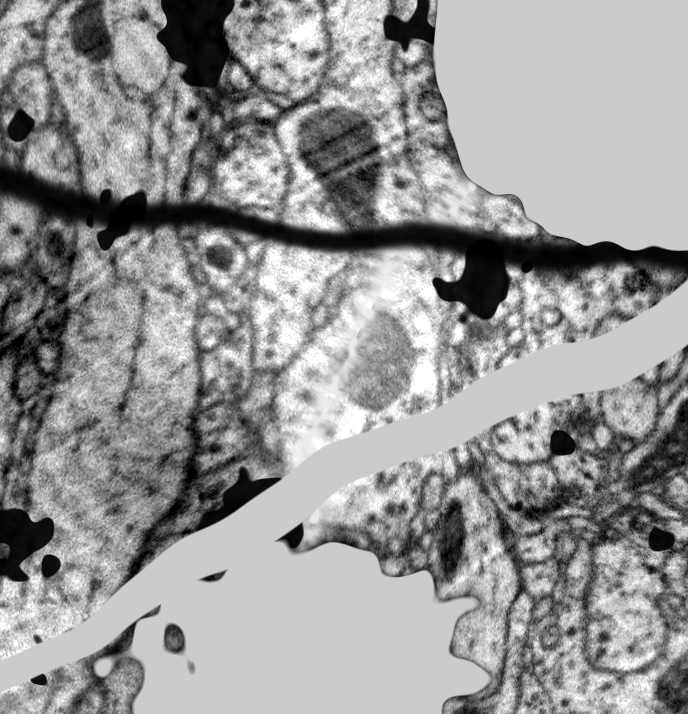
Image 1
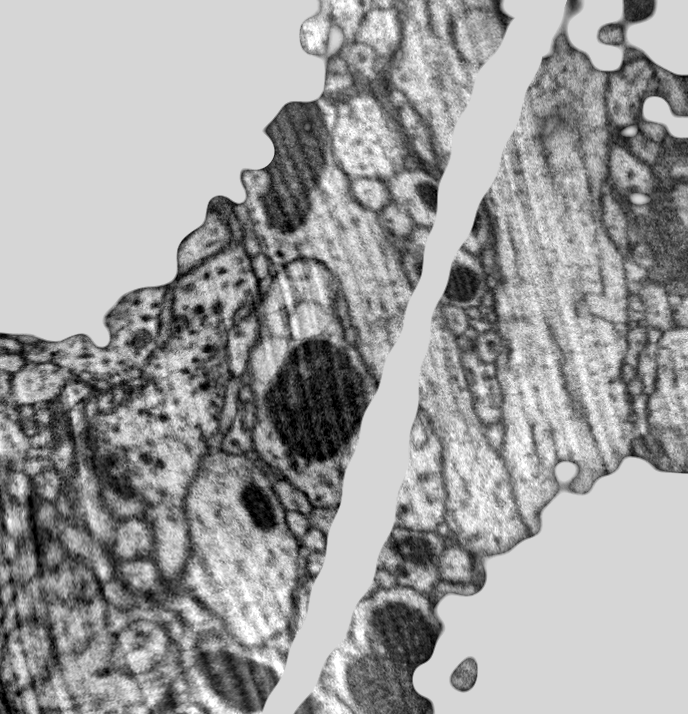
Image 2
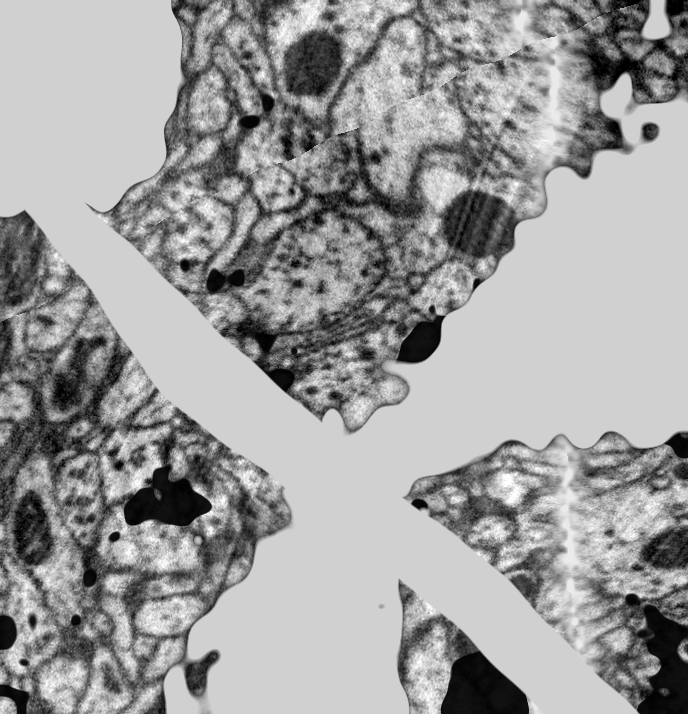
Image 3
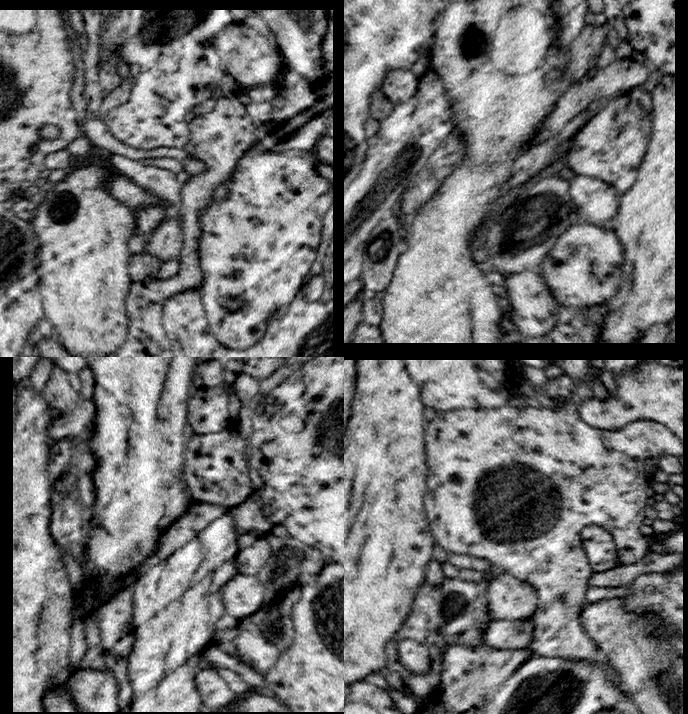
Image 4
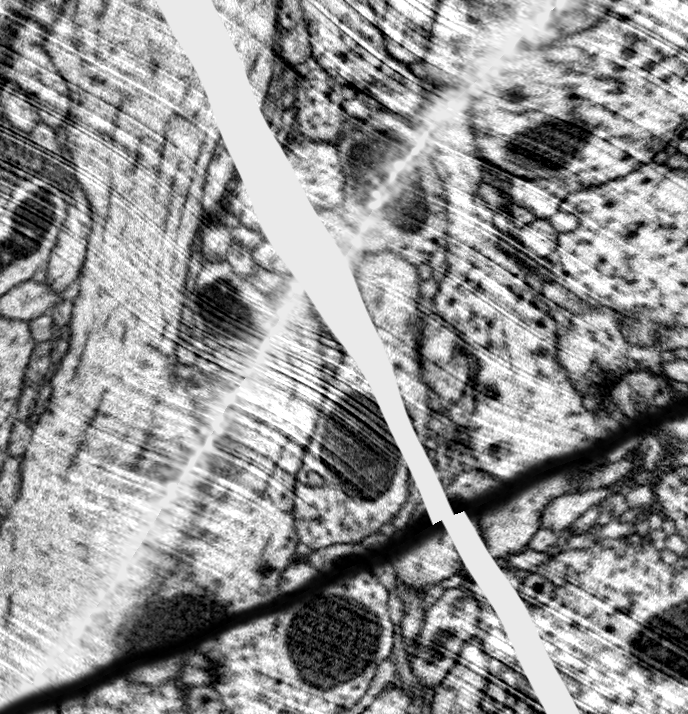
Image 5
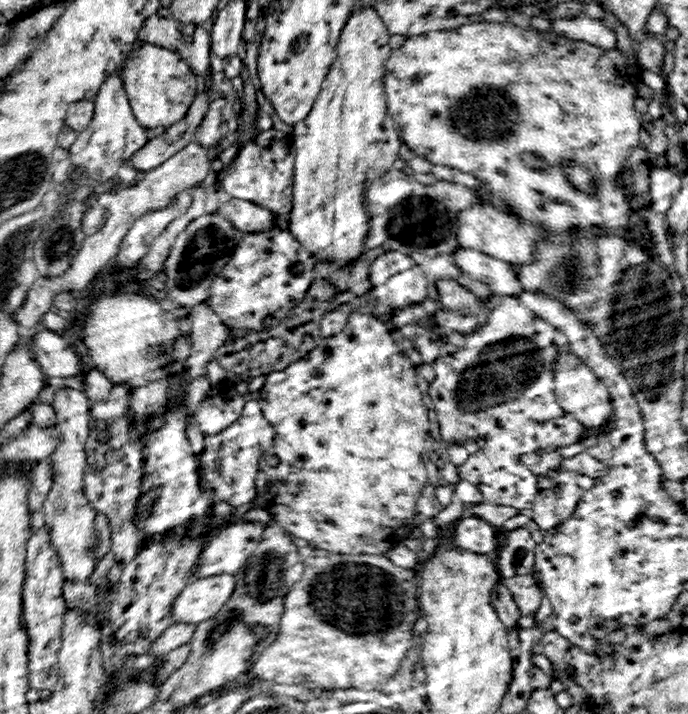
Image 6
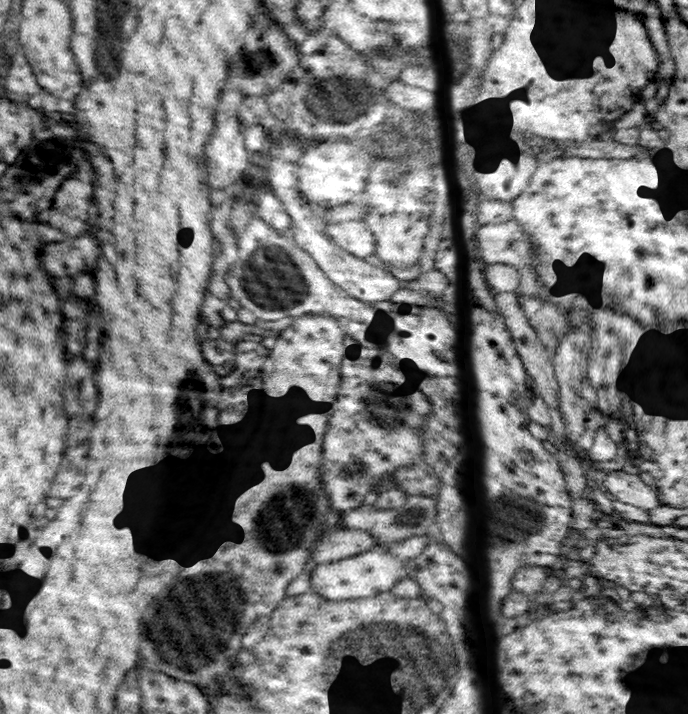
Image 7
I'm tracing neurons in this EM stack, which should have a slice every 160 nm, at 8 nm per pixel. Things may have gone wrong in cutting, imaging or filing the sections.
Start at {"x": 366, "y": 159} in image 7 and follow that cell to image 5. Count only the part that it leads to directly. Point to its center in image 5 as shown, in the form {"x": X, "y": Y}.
{"x": 311, "y": 171}

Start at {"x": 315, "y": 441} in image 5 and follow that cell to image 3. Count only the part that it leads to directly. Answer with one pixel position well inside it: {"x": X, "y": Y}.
{"x": 381, "y": 396}

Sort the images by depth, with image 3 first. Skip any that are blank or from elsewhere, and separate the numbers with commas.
3, 6, 4, 1, 2, 5, 7

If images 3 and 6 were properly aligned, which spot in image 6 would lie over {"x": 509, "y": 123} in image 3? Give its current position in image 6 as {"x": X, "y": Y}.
{"x": 436, "y": 107}

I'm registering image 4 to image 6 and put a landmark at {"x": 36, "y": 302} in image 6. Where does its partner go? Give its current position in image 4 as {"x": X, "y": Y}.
{"x": 357, "y": 291}

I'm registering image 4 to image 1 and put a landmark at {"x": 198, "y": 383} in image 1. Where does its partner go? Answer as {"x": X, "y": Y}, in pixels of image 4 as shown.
{"x": 195, "y": 411}

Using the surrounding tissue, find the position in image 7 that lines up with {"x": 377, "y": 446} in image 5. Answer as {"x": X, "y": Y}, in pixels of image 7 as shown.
{"x": 408, "y": 403}

